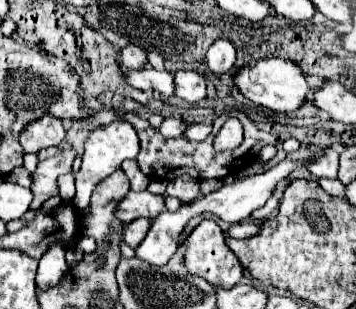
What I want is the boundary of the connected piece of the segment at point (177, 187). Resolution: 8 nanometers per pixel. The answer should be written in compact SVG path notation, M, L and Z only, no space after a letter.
M182 174L174 180L168 180L168 190L166 190L168 196L176 196L180 198L184 204L192 202L198 194L200 194L200 180L188 176L188 174Z

